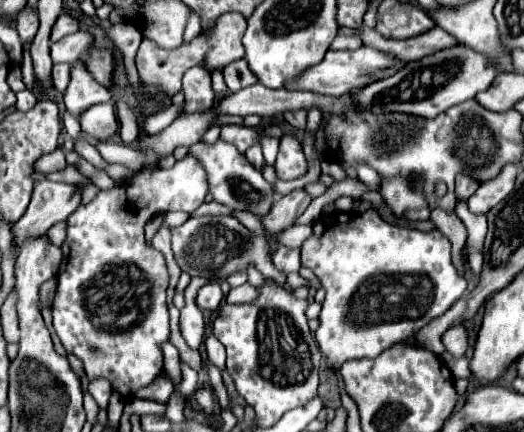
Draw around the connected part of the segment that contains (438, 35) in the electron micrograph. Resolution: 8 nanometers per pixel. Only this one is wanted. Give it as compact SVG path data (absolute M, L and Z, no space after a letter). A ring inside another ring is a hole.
M364 26L360 36L362 36L364 44L368 44L372 48L378 48L378 50L384 50L384 52L390 52L398 58L406 58L406 62L408 60L418 60L422 56L428 56L428 54L436 52L436 50L442 50L444 46L454 46L456 44L456 40L438 26L434 26L432 30L428 30L420 36L408 38L408 40L384 38L368 26Z

